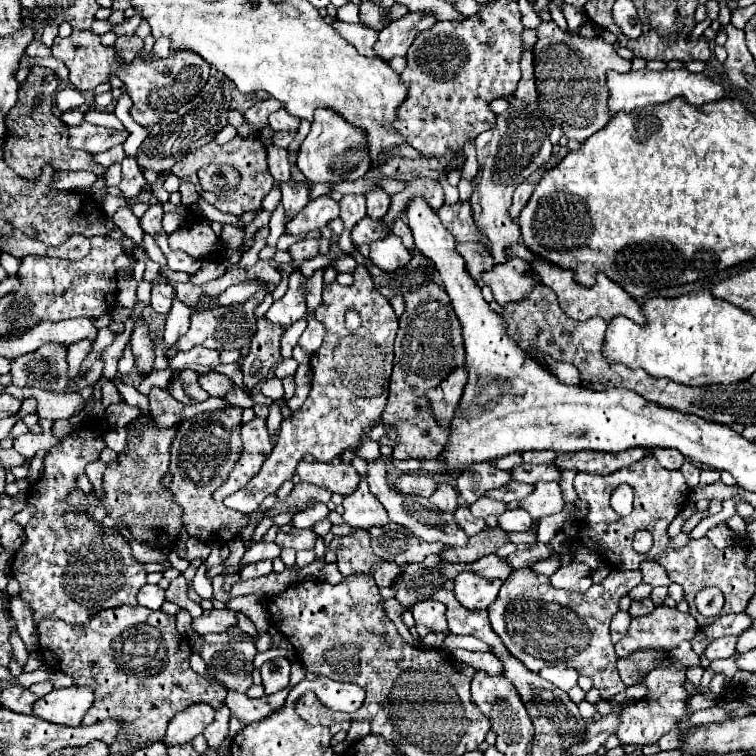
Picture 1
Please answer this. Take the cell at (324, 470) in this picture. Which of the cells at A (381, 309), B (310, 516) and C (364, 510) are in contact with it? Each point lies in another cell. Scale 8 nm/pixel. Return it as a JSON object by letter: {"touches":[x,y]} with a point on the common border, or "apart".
{"A":{"touches":[324,461]},"B":"apart","C":{"touches":[354,489]}}

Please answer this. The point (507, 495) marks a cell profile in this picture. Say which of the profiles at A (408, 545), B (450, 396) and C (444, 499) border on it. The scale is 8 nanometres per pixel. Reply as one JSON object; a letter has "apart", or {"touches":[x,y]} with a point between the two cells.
{"A":"apart","B":"apart","C":"apart"}

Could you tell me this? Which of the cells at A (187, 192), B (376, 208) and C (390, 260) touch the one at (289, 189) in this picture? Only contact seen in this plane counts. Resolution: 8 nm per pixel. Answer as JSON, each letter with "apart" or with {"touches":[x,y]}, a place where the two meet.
{"A":"apart","B":"apart","C":"apart"}

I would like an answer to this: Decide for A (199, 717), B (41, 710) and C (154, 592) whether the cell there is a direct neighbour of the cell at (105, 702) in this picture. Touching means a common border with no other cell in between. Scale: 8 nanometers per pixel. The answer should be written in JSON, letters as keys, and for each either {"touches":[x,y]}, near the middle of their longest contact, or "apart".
{"A":{"touches":[186,709]},"B":{"touches":[93,698]},"C":{"touches":[148,607]}}

